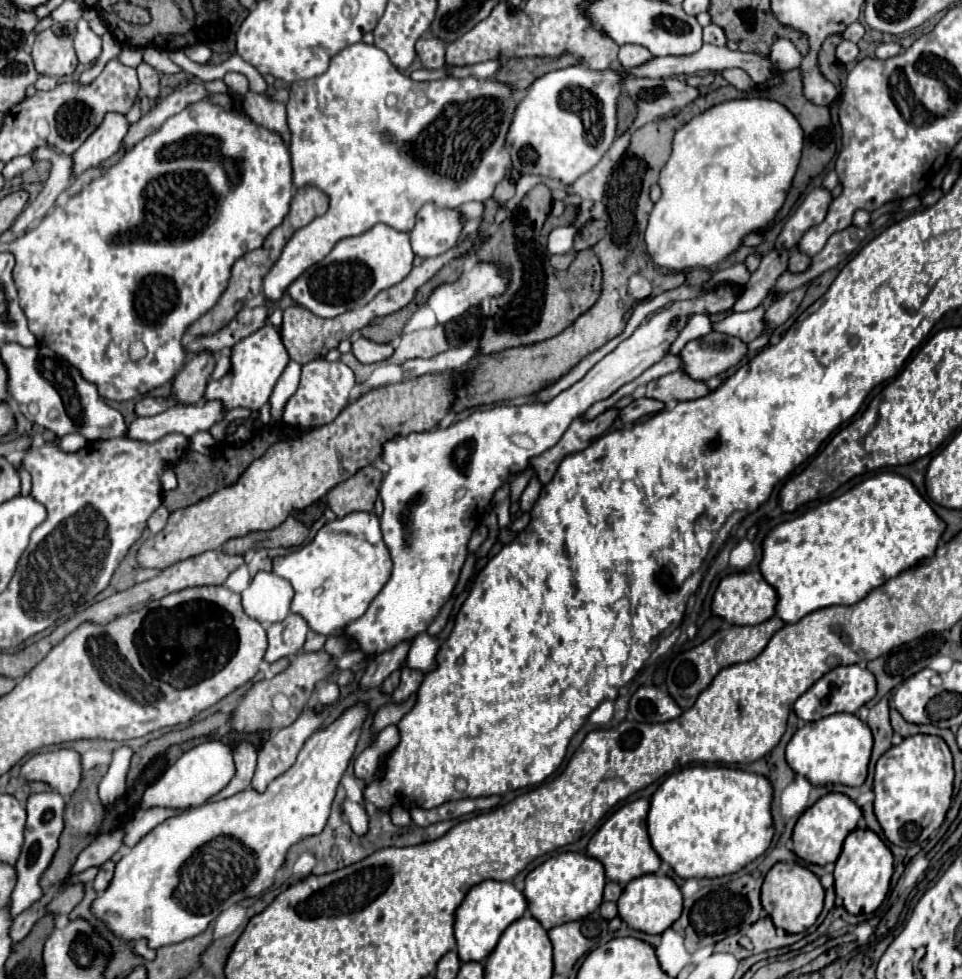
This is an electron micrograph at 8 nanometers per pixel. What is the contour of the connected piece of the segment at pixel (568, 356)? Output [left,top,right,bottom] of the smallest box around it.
[453,117,711,413]

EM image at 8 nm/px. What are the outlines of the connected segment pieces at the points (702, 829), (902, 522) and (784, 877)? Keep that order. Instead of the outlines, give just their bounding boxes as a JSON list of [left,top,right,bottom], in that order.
[[647,765,773,877],[759,473,945,623],[761,861,825,933]]

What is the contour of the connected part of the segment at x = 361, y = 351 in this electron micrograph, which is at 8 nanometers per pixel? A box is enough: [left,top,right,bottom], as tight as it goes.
[353,337,393,363]

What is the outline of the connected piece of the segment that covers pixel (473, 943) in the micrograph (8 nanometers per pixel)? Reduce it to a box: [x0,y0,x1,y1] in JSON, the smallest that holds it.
[455,881,527,963]

